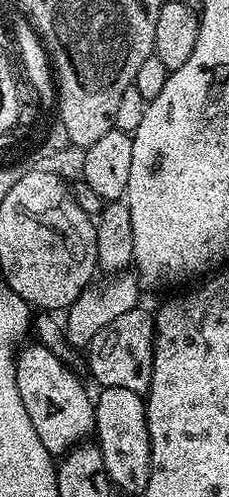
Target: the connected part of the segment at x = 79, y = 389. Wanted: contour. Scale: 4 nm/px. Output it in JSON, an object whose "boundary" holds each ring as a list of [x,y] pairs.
{"boundary":[[[25,345],[16,355],[18,396],[22,396],[30,424],[34,424],[34,432],[38,432],[38,440],[42,440],[46,452],[63,456],[81,445],[87,434],[89,437],[93,433],[96,425],[94,398],[91,393],[88,395],[87,388],[76,375],[79,373],[73,367],[65,366],[58,356],[54,356],[54,352],[50,352],[50,348],[31,345]]]}

